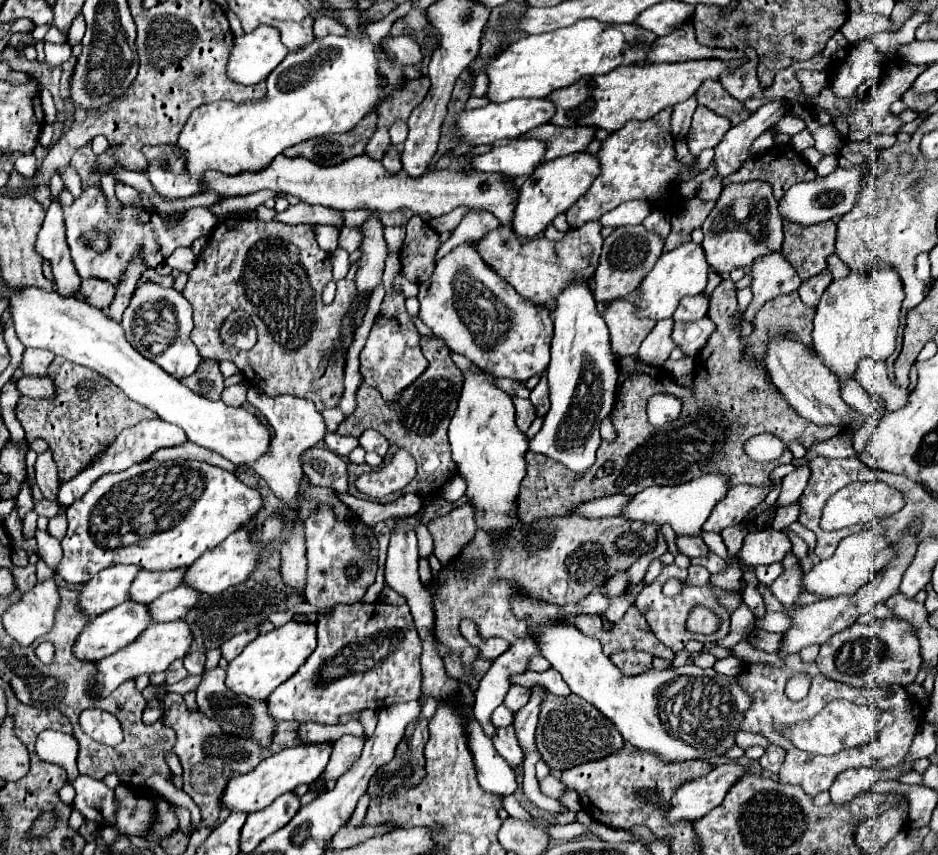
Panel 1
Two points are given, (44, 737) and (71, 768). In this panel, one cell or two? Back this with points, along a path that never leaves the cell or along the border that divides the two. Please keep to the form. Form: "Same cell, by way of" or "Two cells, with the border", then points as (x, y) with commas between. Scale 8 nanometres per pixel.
Same cell, by way of (60, 751)

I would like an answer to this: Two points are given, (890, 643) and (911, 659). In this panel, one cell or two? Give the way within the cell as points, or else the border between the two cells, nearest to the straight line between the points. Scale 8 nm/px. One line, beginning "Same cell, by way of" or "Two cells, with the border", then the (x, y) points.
Same cell, by way of (901, 650)

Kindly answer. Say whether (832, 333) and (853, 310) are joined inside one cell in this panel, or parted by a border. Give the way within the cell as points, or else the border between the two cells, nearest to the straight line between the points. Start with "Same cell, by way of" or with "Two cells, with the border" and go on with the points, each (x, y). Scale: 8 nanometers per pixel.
Same cell, by way of (847, 326)

